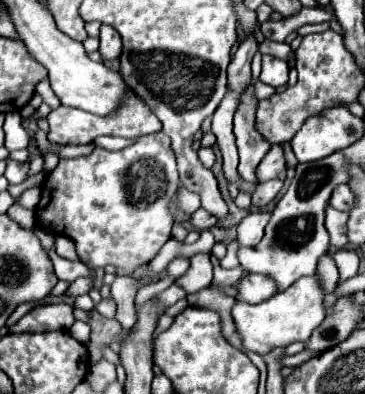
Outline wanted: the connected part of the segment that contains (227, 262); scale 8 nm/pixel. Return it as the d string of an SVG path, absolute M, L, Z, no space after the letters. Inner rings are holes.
M233 240L227 245L226 256L220 260L220 266L222 266L222 268L236 268L236 266L238 266L238 256L236 256L236 252L238 252L238 241Z

